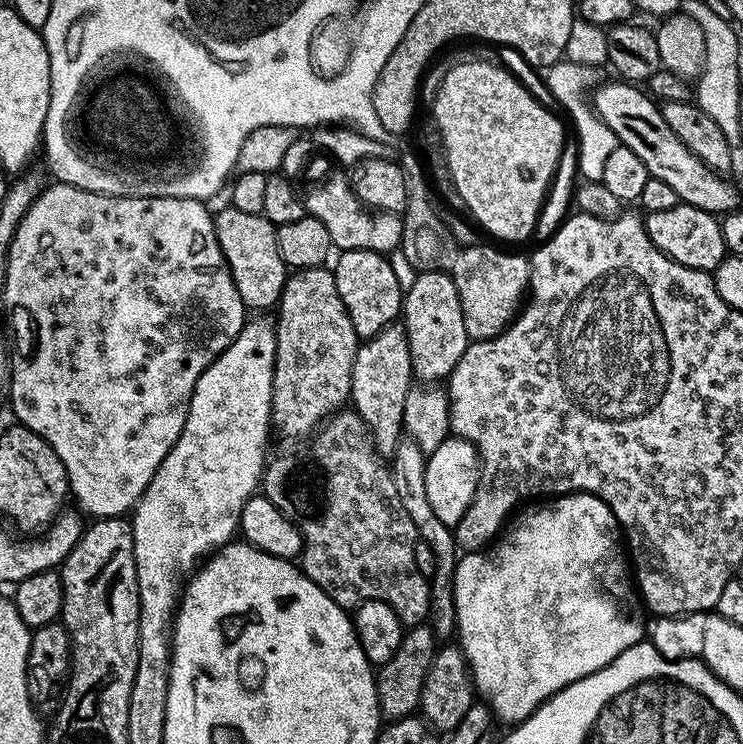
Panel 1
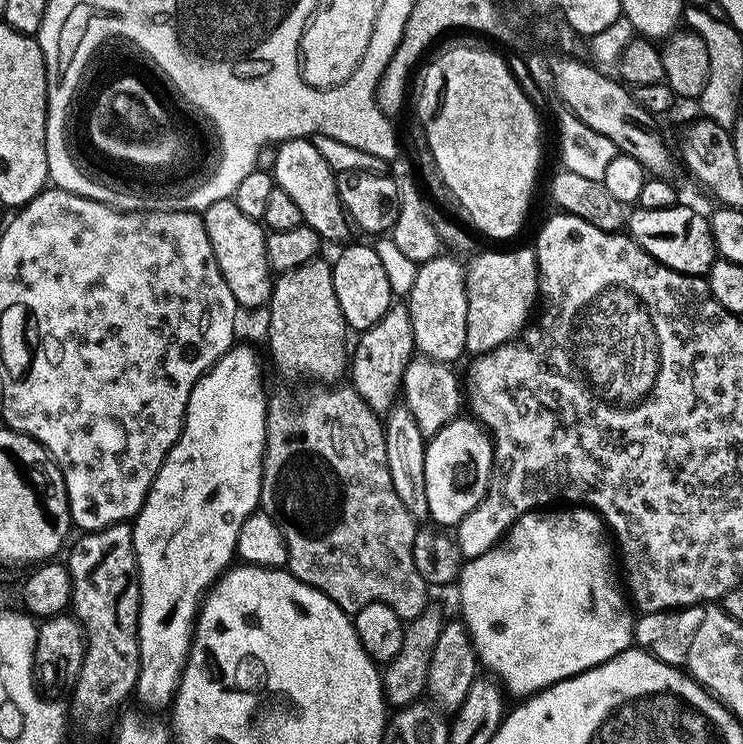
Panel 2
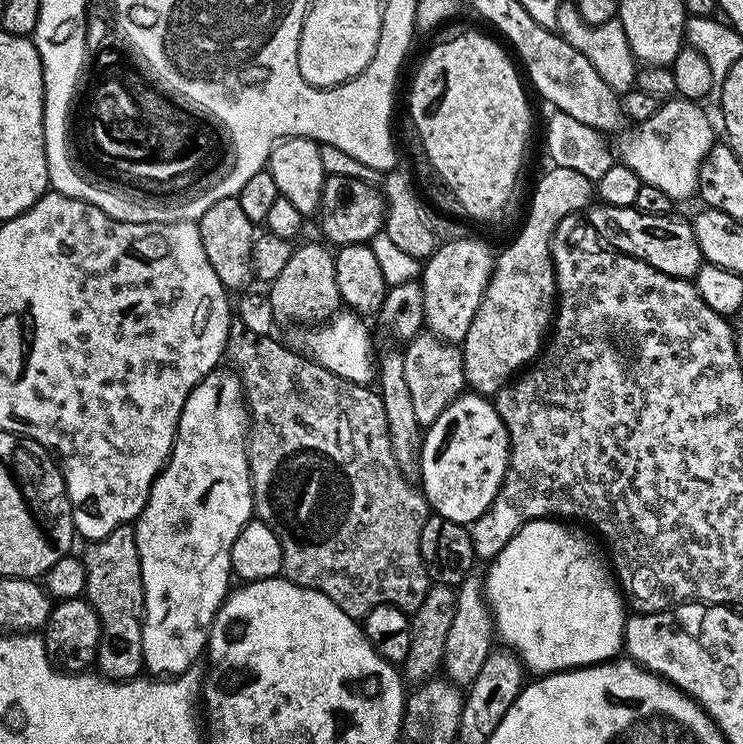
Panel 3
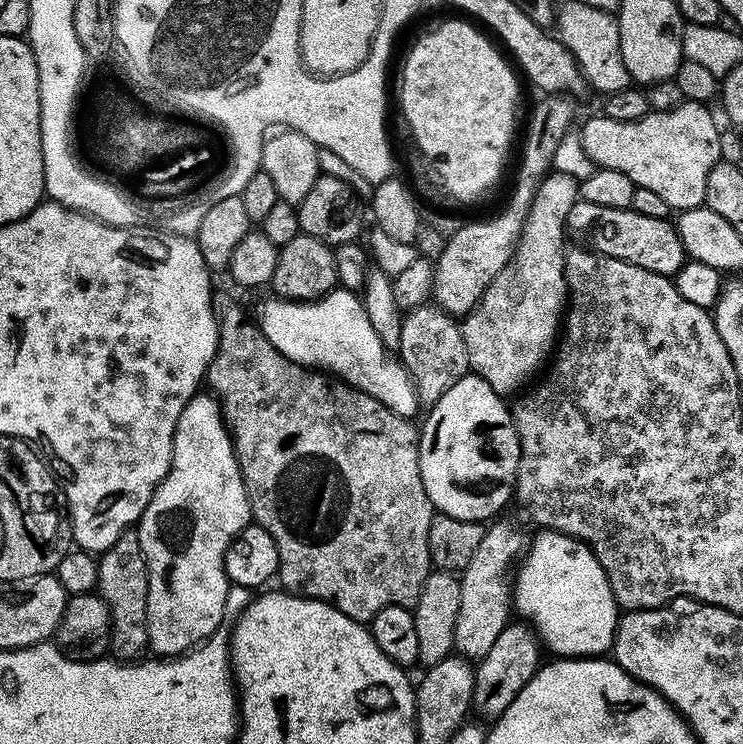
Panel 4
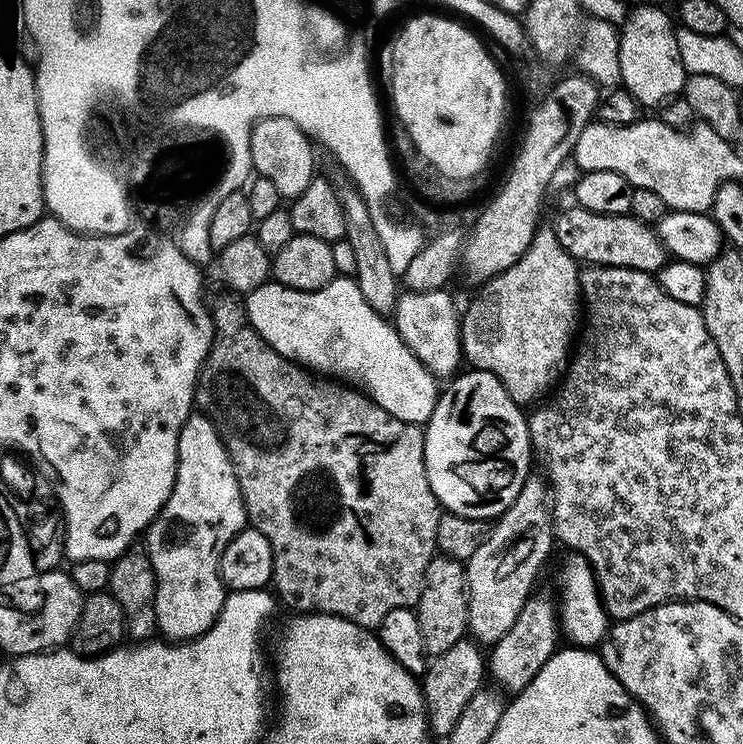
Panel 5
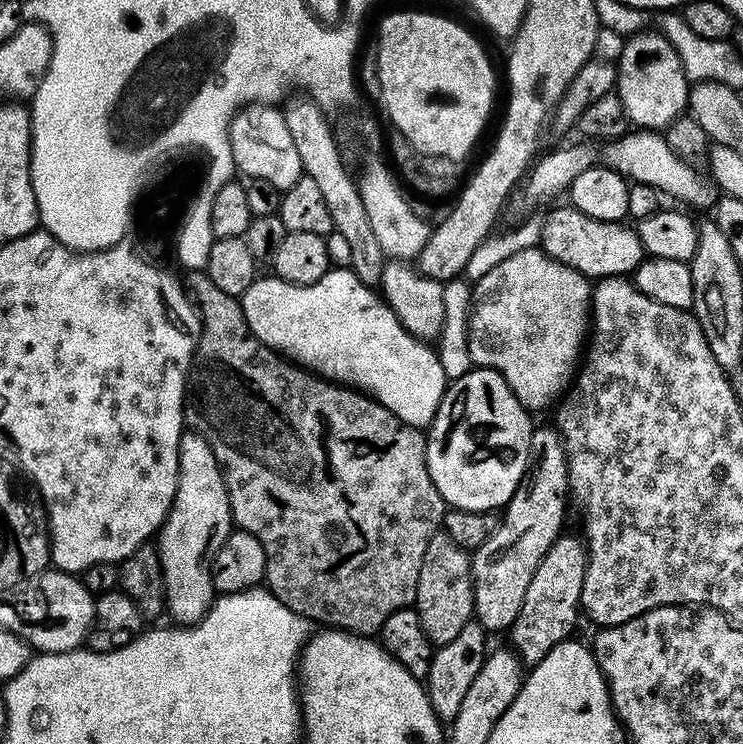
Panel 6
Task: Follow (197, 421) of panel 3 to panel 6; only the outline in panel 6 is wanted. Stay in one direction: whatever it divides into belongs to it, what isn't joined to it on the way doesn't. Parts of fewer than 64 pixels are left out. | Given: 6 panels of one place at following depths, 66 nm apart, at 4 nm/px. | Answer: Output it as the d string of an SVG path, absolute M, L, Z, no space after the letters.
M188 430L181 435L178 450L180 477L174 502L170 506L168 516L160 527L154 540L154 547L160 554L160 565L164 571L164 598L167 615L172 615L177 625L191 626L196 624L212 607L214 589L212 587L212 559L226 542L226 538L234 530L230 498L224 485L224 473L212 453L212 447L204 441L203 436L195 430Z

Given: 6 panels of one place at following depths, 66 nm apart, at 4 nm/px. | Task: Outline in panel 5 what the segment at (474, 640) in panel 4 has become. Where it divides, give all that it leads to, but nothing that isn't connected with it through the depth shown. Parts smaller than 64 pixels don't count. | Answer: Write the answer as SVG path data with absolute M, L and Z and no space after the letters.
M536 474L529 475L528 480L518 490L518 498L491 525L486 542L478 546L471 558L466 561L468 578L468 631L467 635L481 646L491 646L499 642L502 634L514 626L518 614L528 597L533 595L532 583L544 564L544 559L552 552L554 533L552 531L552 509L550 507L550 488Z

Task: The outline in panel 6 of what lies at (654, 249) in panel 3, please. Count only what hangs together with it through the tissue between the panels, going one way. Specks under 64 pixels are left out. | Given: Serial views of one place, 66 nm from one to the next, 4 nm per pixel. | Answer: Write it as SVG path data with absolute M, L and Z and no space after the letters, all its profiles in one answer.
M571 206L556 208L544 217L539 247L550 258L589 278L627 277L635 273L637 266L646 258L646 253L635 227L627 228L626 225L624 222L602 222L598 218L590 218L590 214L582 214Z

